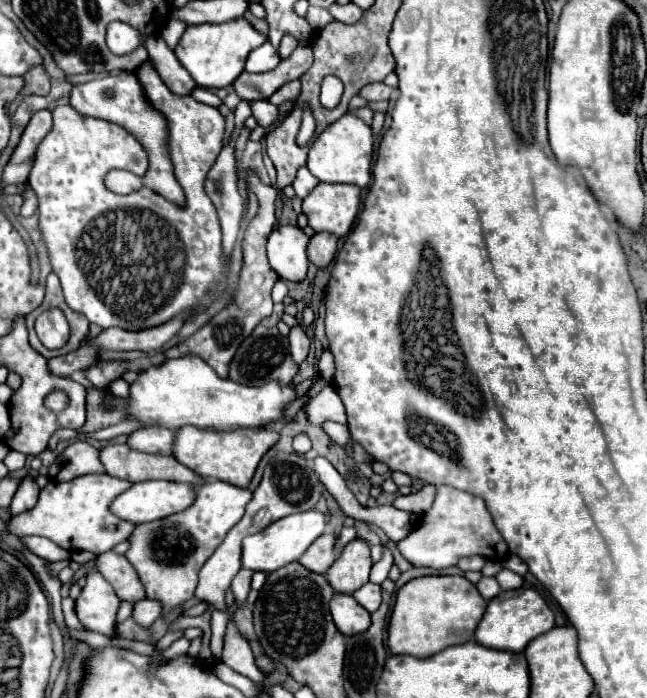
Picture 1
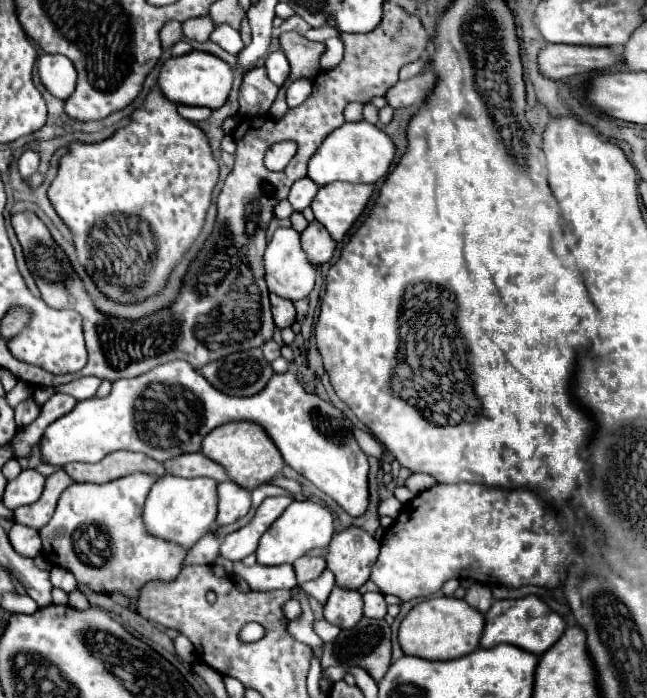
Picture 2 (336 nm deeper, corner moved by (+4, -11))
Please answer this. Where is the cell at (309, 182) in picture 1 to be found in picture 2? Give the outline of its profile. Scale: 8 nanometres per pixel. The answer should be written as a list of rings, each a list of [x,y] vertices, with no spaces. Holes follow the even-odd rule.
[[[302,177],[292,185],[288,201],[292,203],[294,211],[304,211],[312,203],[316,193],[318,193],[318,185],[310,177]]]

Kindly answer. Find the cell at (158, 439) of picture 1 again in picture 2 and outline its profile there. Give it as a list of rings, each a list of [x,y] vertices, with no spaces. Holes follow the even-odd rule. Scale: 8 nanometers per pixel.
[[[188,453],[176,459],[168,459],[168,463],[164,463],[164,469],[168,475],[176,477],[210,477],[218,483],[228,481],[224,467],[208,459],[204,453]]]

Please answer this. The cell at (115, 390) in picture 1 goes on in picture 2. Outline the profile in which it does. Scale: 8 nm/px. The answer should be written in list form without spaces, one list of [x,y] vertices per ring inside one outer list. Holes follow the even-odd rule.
[[[80,377],[72,383],[66,383],[66,385],[60,385],[56,391],[58,393],[68,393],[68,395],[74,395],[74,399],[82,401],[82,399],[90,399],[96,395],[96,389],[100,387],[100,379],[98,377]]]

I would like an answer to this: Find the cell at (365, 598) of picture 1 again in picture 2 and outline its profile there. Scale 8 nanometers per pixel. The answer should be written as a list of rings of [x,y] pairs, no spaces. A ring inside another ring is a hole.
[[[364,593],[364,617],[384,619],[386,617],[386,601],[382,593]]]

